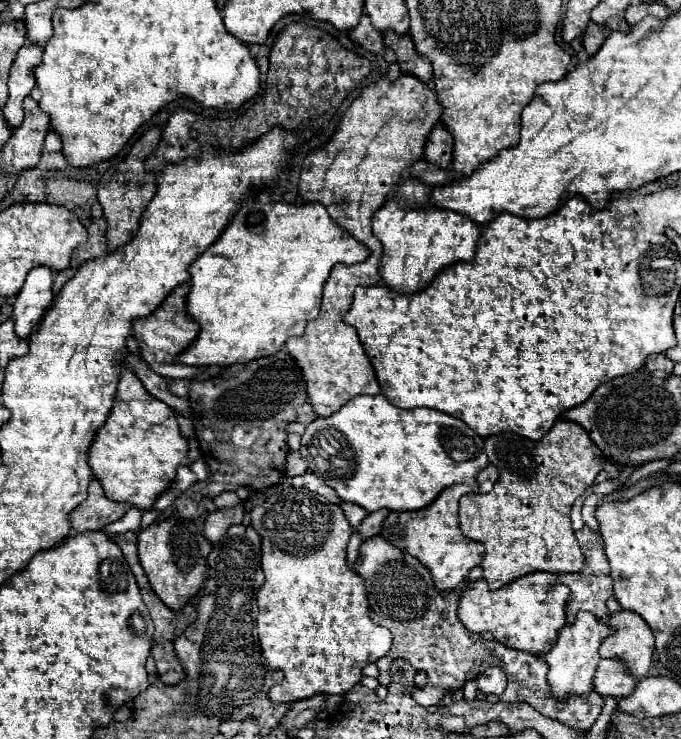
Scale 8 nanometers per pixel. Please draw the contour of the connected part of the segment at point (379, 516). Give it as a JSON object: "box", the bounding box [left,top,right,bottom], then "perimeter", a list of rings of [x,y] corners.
{"box":[355,508,389,540],"perimeter":[[[381,508],[381,510],[377,510],[377,512],[371,512],[371,514],[361,522],[361,526],[355,528],[355,530],[367,540],[367,538],[371,538],[371,536],[375,536],[375,534],[381,532],[381,526],[383,526],[383,520],[385,520],[387,514],[389,514],[387,508]]]}

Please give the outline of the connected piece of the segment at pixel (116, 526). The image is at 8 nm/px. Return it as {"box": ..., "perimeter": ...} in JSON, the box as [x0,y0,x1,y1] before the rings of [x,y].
{"box":[105,506,143,534],"perimeter":[[[131,506],[131,508],[127,510],[127,514],[125,514],[121,520],[109,524],[109,526],[105,528],[105,532],[107,532],[107,534],[119,534],[119,532],[127,532],[127,530],[137,532],[139,526],[141,526],[141,516],[143,516],[143,510],[139,510],[137,506]]]}

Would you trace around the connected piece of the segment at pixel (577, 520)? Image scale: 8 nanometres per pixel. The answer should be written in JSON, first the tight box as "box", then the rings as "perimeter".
{"box":[571,497,584,531],"perimeter":[[[582,497],[577,498],[574,502],[574,506],[571,509],[571,521],[572,521],[572,528],[574,531],[578,531],[583,528],[584,522],[582,519],[581,509],[584,499]]]}

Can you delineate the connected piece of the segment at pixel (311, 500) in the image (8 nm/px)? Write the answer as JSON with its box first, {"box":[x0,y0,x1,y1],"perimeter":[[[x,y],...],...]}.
{"box":[251,486,391,702],"perimeter":[[[285,486],[263,504],[251,508],[251,526],[261,536],[261,568],[265,572],[263,588],[257,592],[259,642],[267,666],[281,668],[285,674],[283,682],[271,688],[269,698],[273,702],[295,702],[319,692],[347,694],[361,680],[363,666],[377,662],[389,652],[391,632],[373,624],[365,582],[347,564],[347,542],[353,528],[343,510],[321,494]]]}

